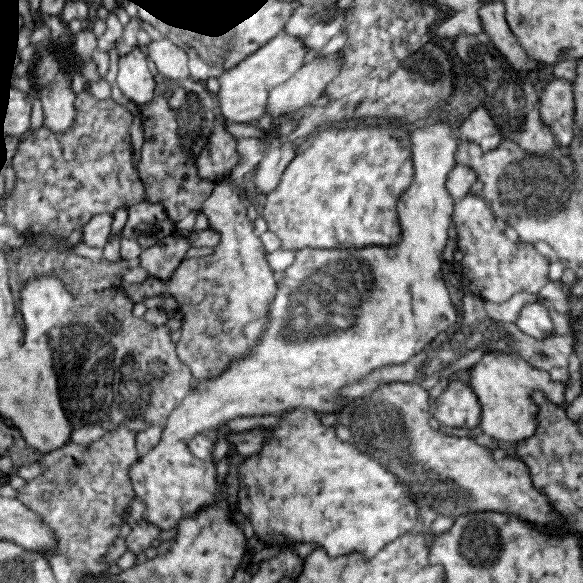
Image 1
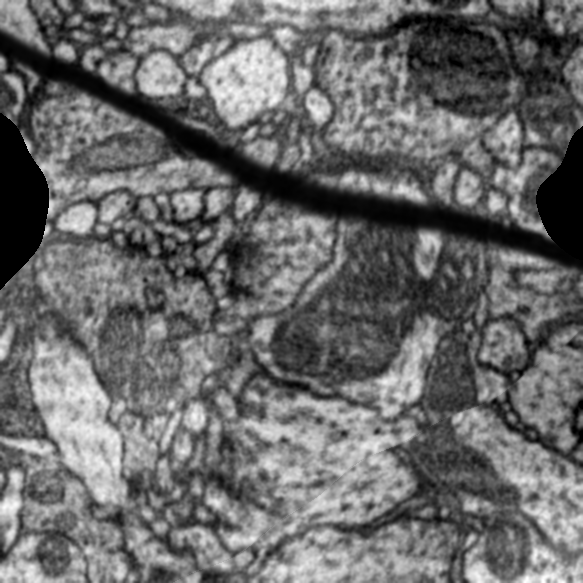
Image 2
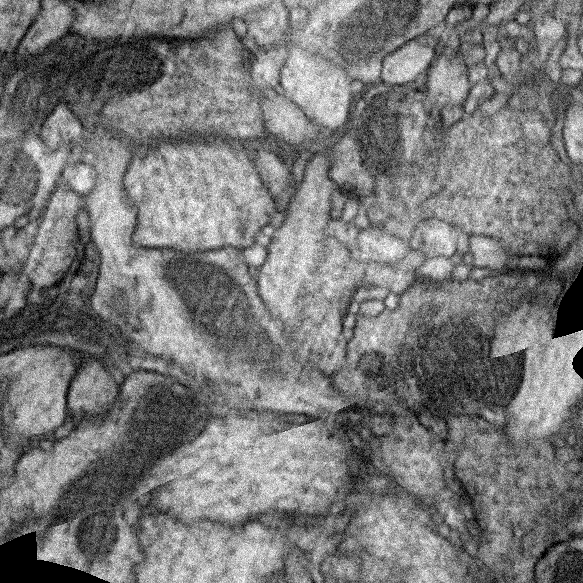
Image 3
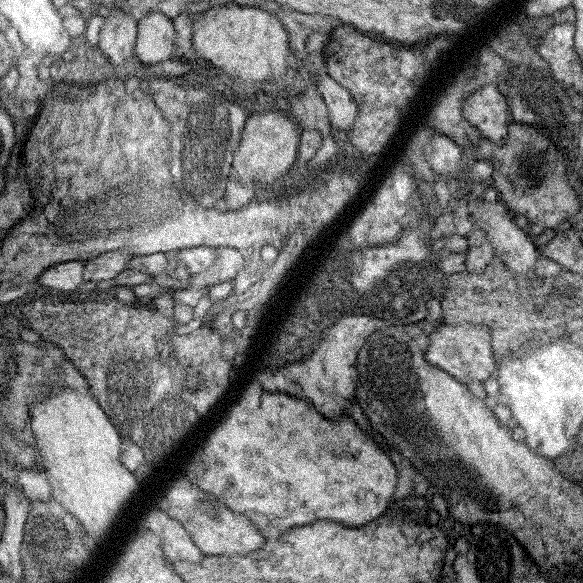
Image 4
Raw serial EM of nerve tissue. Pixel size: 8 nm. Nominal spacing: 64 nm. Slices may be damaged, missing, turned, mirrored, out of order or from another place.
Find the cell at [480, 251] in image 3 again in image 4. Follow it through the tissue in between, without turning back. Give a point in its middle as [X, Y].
[63, 276]

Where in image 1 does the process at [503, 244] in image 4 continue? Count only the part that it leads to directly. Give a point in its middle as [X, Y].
[533, 320]

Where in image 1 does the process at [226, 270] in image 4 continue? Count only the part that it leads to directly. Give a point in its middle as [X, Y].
[205, 239]

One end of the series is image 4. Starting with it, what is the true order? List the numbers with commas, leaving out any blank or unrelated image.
4, 2, 3, 1

